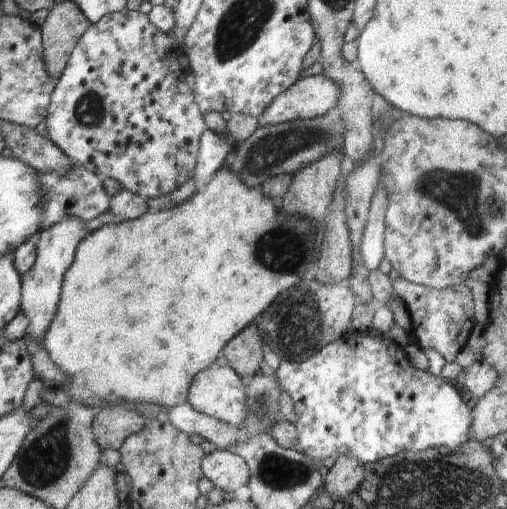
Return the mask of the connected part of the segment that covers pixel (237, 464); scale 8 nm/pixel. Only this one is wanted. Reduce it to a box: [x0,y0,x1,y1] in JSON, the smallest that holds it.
[201,449,250,493]

